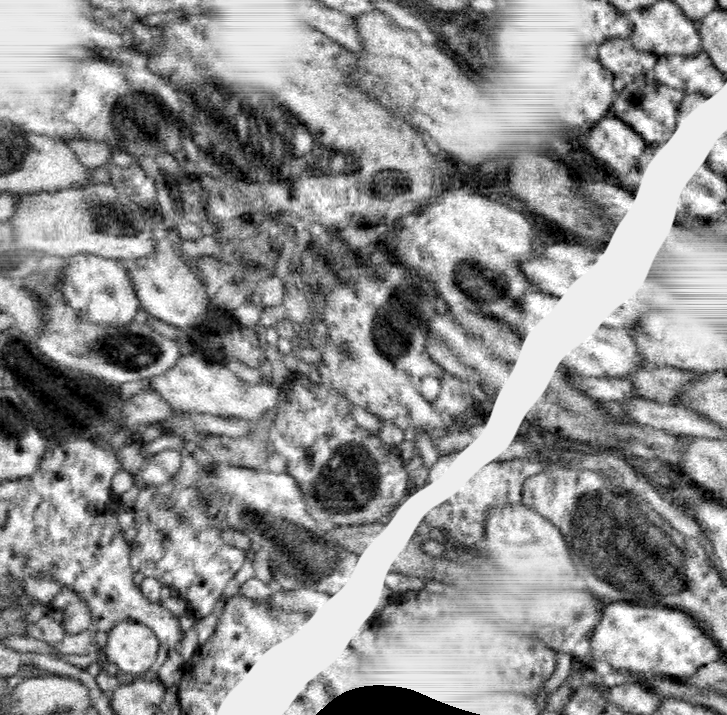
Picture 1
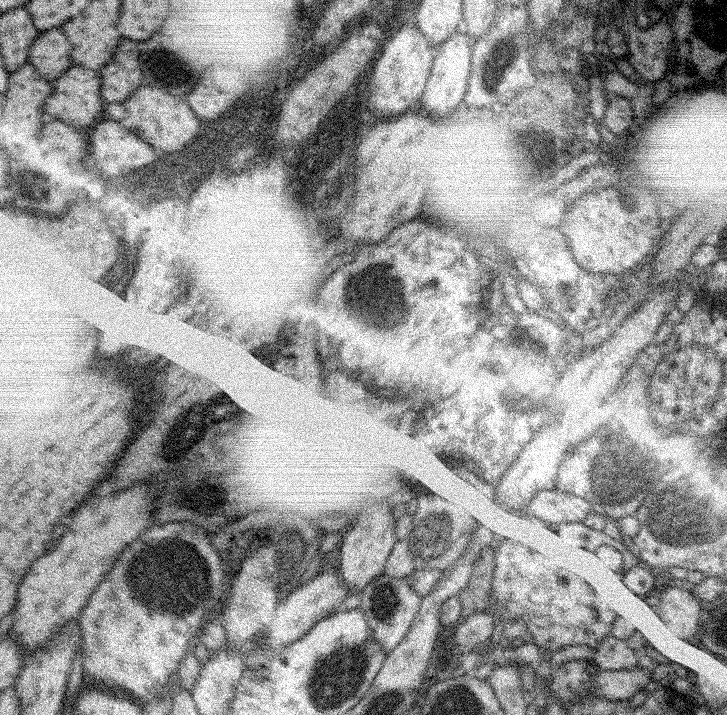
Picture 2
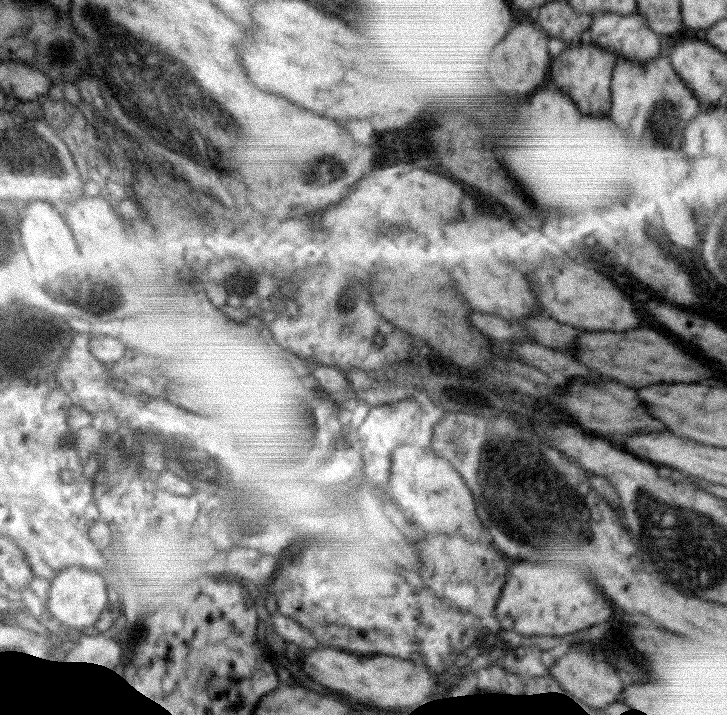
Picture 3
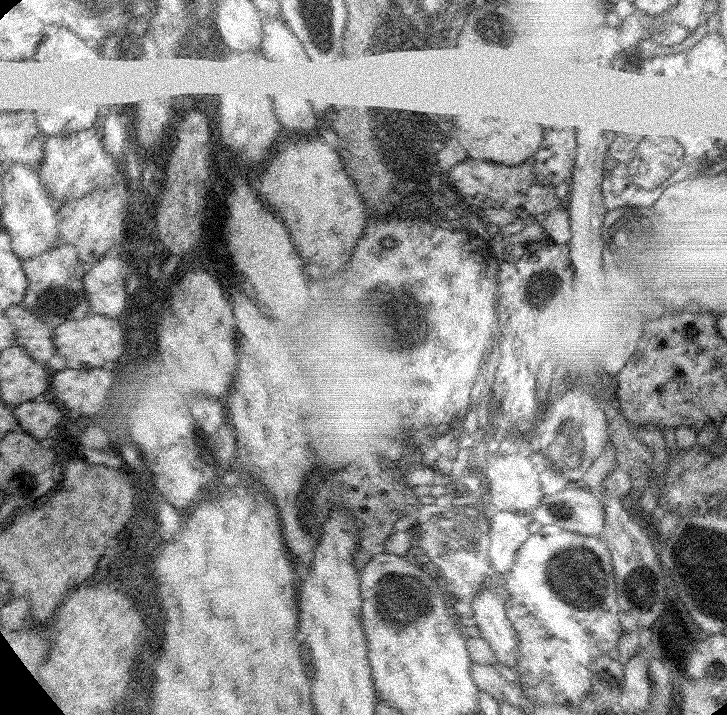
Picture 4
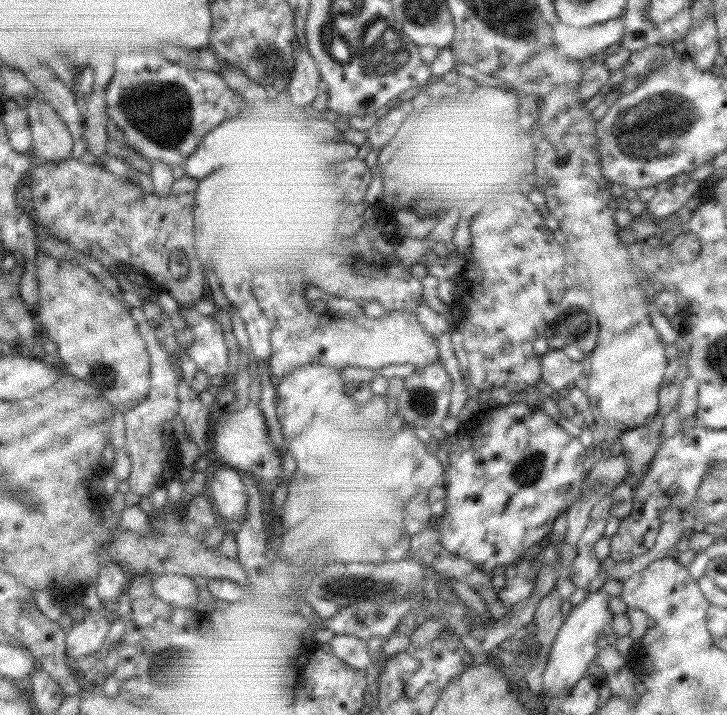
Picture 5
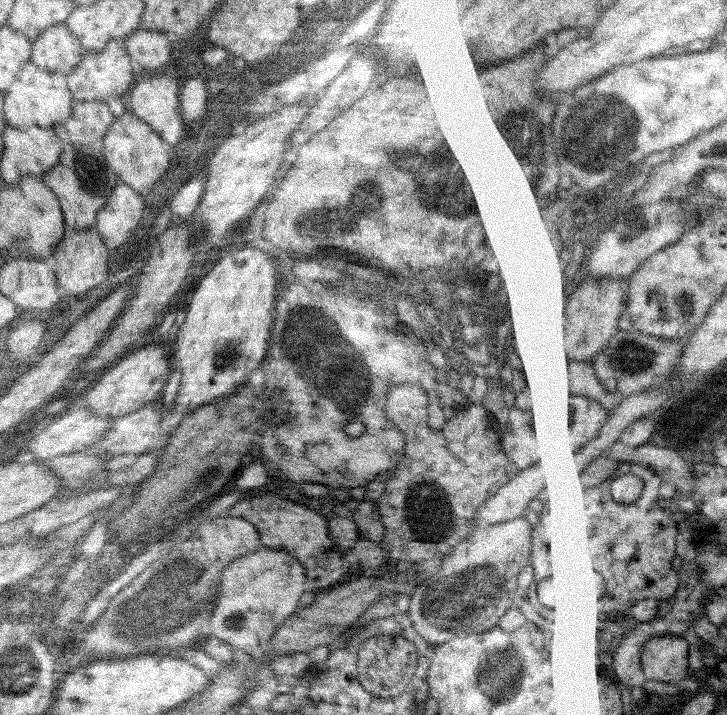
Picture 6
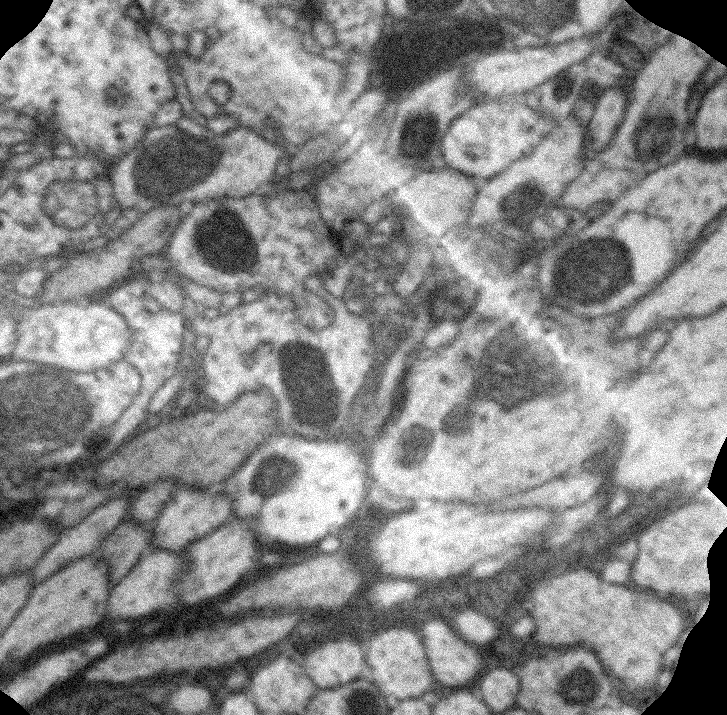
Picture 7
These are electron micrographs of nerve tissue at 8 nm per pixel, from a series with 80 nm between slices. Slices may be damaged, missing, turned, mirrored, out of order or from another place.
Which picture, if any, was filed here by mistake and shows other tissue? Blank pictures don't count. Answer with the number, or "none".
5

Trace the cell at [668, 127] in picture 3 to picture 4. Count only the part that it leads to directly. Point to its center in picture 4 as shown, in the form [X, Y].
[29, 216]

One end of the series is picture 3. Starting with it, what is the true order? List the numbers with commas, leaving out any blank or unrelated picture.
3, 1, 7, 6, 2, 4

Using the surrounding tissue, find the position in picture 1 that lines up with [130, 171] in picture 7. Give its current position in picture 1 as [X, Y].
[331, 584]

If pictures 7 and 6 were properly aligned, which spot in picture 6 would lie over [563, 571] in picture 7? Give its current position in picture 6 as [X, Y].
[291, 47]

